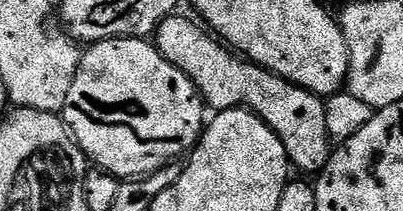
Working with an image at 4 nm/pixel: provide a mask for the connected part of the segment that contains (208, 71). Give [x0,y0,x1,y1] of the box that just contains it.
[154,16,334,175]

